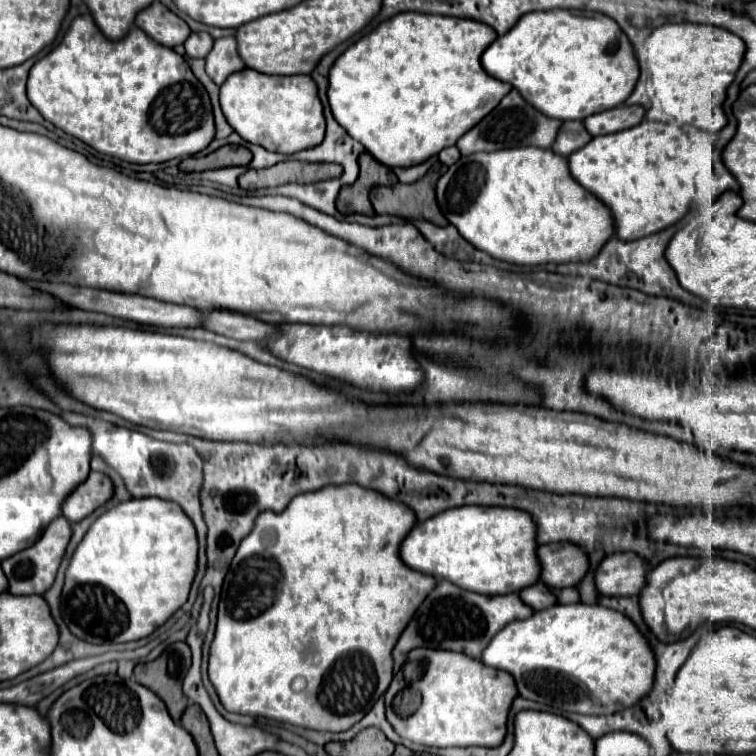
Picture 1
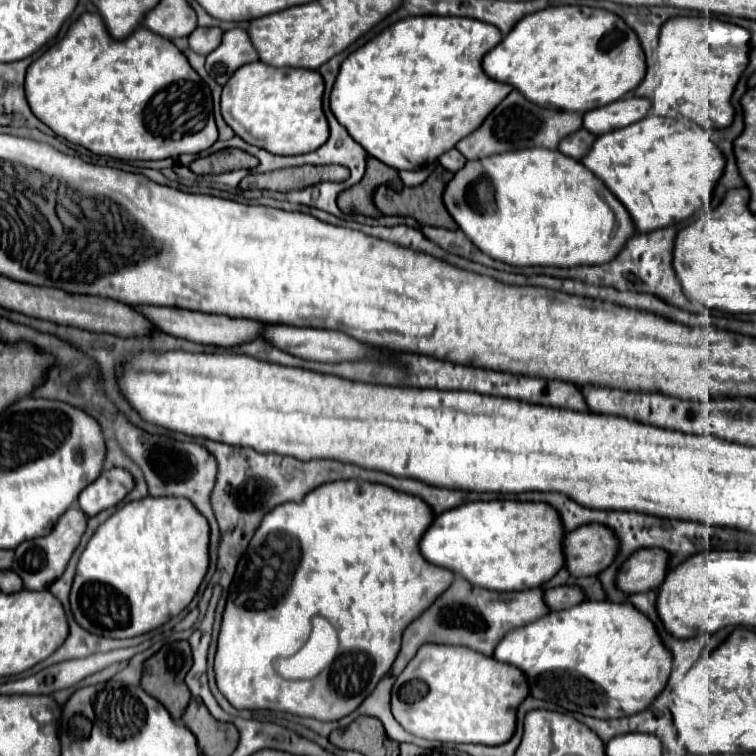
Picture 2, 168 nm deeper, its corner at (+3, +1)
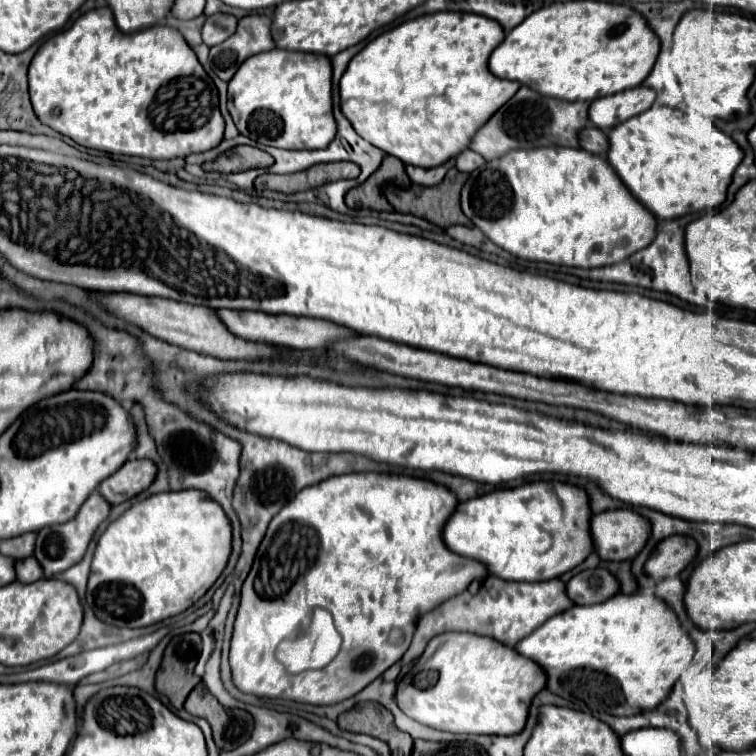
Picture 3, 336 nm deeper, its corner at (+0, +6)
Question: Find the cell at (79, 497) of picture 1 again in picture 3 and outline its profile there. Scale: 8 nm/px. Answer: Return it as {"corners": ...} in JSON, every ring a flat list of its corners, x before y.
{"corners":[[127,459,121,469,117,469,113,475,109,475,99,485,99,493,103,495,103,499,107,503,119,505,119,503,135,497,143,489,147,489,151,485,151,481,155,479,155,473,157,473,157,467,153,461]]}

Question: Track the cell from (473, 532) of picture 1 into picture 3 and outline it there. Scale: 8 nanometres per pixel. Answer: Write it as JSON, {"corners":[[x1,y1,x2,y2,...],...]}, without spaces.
{"corners":[[535,481,523,483,515,489,499,489,483,497,459,503,455,513,447,519,443,527,441,539,449,551,483,563,489,575,495,575,499,579,549,581,571,571,591,553,591,537,587,537,589,519,591,511,587,505,587,495,581,489,559,481]]}

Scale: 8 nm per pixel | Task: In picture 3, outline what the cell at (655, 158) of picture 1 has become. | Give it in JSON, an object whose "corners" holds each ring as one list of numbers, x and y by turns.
{"corners":[[653,105,609,131,607,161,643,207,659,221,677,219,691,211,711,209,725,201,731,175,743,153,707,117,689,121,679,109]]}

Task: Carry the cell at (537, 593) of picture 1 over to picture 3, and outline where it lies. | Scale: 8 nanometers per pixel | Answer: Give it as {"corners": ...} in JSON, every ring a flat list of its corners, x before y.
{"corners":[[587,569,567,583,567,597,575,605,591,605,613,597,619,589,617,579,607,569]]}

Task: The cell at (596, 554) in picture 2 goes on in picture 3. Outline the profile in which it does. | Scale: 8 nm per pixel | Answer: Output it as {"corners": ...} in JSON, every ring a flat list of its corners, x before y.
{"corners":[[629,509,603,511,591,517,593,551,603,561,633,559,649,537,647,521]]}

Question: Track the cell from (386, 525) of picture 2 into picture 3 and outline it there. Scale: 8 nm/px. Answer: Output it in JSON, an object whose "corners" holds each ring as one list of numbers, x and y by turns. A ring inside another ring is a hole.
{"corners":[[351,473,351,475,339,475,339,477,329,477,323,483,311,485,301,489,269,523,267,533,259,545,259,551,255,555,253,567,241,587,241,601,239,601,239,609,237,609,237,619,233,625,233,637,231,637,231,649,229,649,229,665,231,665,231,679,233,685,249,695,257,695,257,697,269,697,269,699,289,699,289,701,299,701,299,703,309,703,309,705,335,705,341,703,353,695,357,695,359,691,363,691,371,681,375,681,379,675,383,675,383,671,387,671,395,661,399,661,403,657,403,653,407,651,413,631,415,631,415,623,419,619,419,613,427,613,431,609,435,609,435,605,441,605,443,601,447,601,447,597,455,597,455,593,461,593,463,589,467,589,467,585,477,579,477,577,485,577,487,571,481,563,473,561,473,559,465,559,459,557,451,551,447,551,447,547,441,541,441,529,445,525,445,521,449,519,449,515,455,511,455,497,451,497,451,493,447,493,443,489,443,485,431,485,429,481,423,479,415,479,415,477,405,477,405,475,385,475,385,473],[315,607,323,607,327,609,335,623,337,629,343,637,343,645,339,655,331,661,331,665,319,669,319,671,303,671,299,675,291,675,283,669,283,665,275,659,275,649,281,641,285,639,293,639,299,637,299,631,305,629,309,625,309,617,311,611]]}

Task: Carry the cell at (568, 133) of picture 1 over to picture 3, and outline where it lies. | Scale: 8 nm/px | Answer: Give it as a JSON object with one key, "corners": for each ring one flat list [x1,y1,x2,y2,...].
{"corners":[[589,125,583,131,579,131,579,147,595,155,605,155,609,149,609,141,601,129]]}

